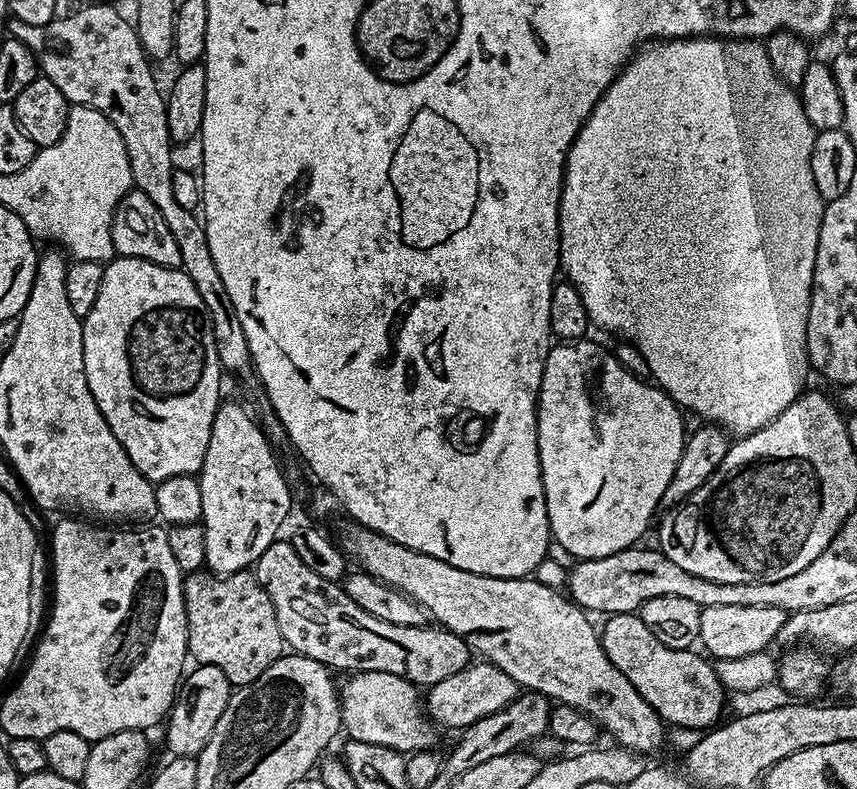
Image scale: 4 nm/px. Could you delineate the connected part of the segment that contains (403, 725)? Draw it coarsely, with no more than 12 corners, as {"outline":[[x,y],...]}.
{"outline":[[389,672],[339,685],[348,740],[437,747],[417,685]]}

